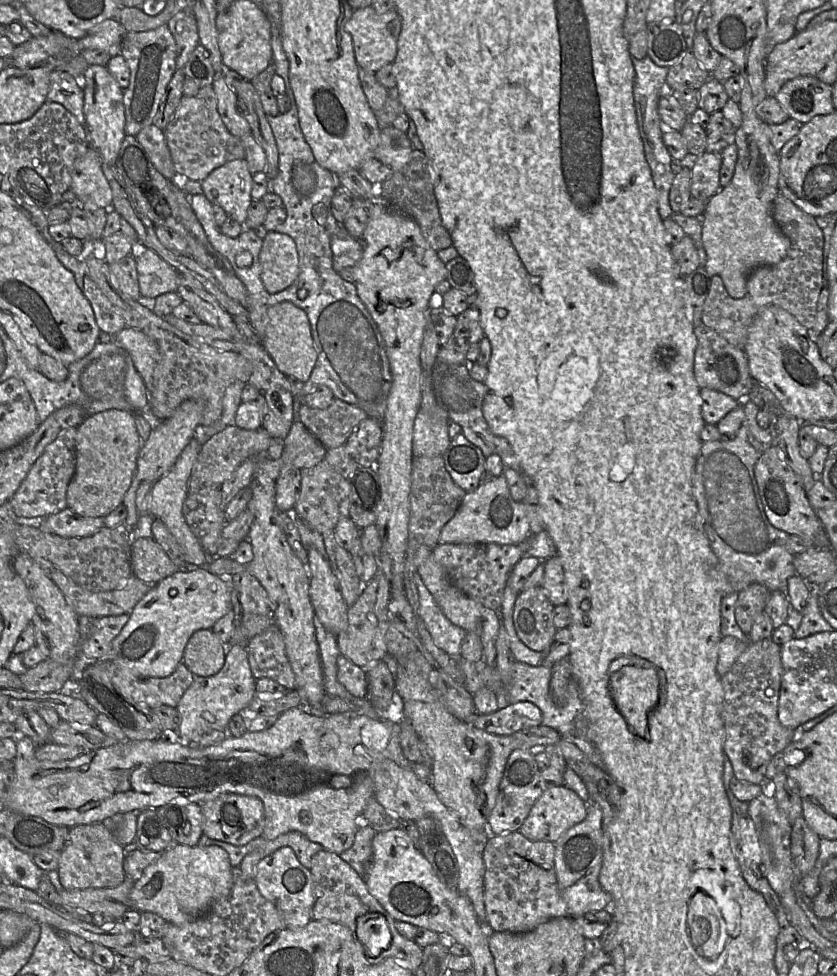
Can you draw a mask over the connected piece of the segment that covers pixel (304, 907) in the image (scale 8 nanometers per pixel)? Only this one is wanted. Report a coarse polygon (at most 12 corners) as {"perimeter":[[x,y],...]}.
{"perimeter":[[291,847],[261,859],[254,881],[286,928],[303,928],[312,874]]}

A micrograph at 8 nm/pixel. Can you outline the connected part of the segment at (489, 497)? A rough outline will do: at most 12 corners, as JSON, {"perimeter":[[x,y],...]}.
{"perimeter":[[504,474],[467,492],[440,544],[519,544],[532,533]]}

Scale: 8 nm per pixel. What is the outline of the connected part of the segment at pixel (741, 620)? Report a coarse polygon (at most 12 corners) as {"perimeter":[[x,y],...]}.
{"perimeter":[[753,583],[739,592],[735,620],[750,633],[770,593]]}

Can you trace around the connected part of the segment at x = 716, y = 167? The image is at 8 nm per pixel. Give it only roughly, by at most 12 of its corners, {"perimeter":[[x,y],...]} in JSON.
{"perimeter":[[704,152],[691,169],[691,197],[708,201],[720,189],[722,158]]}

